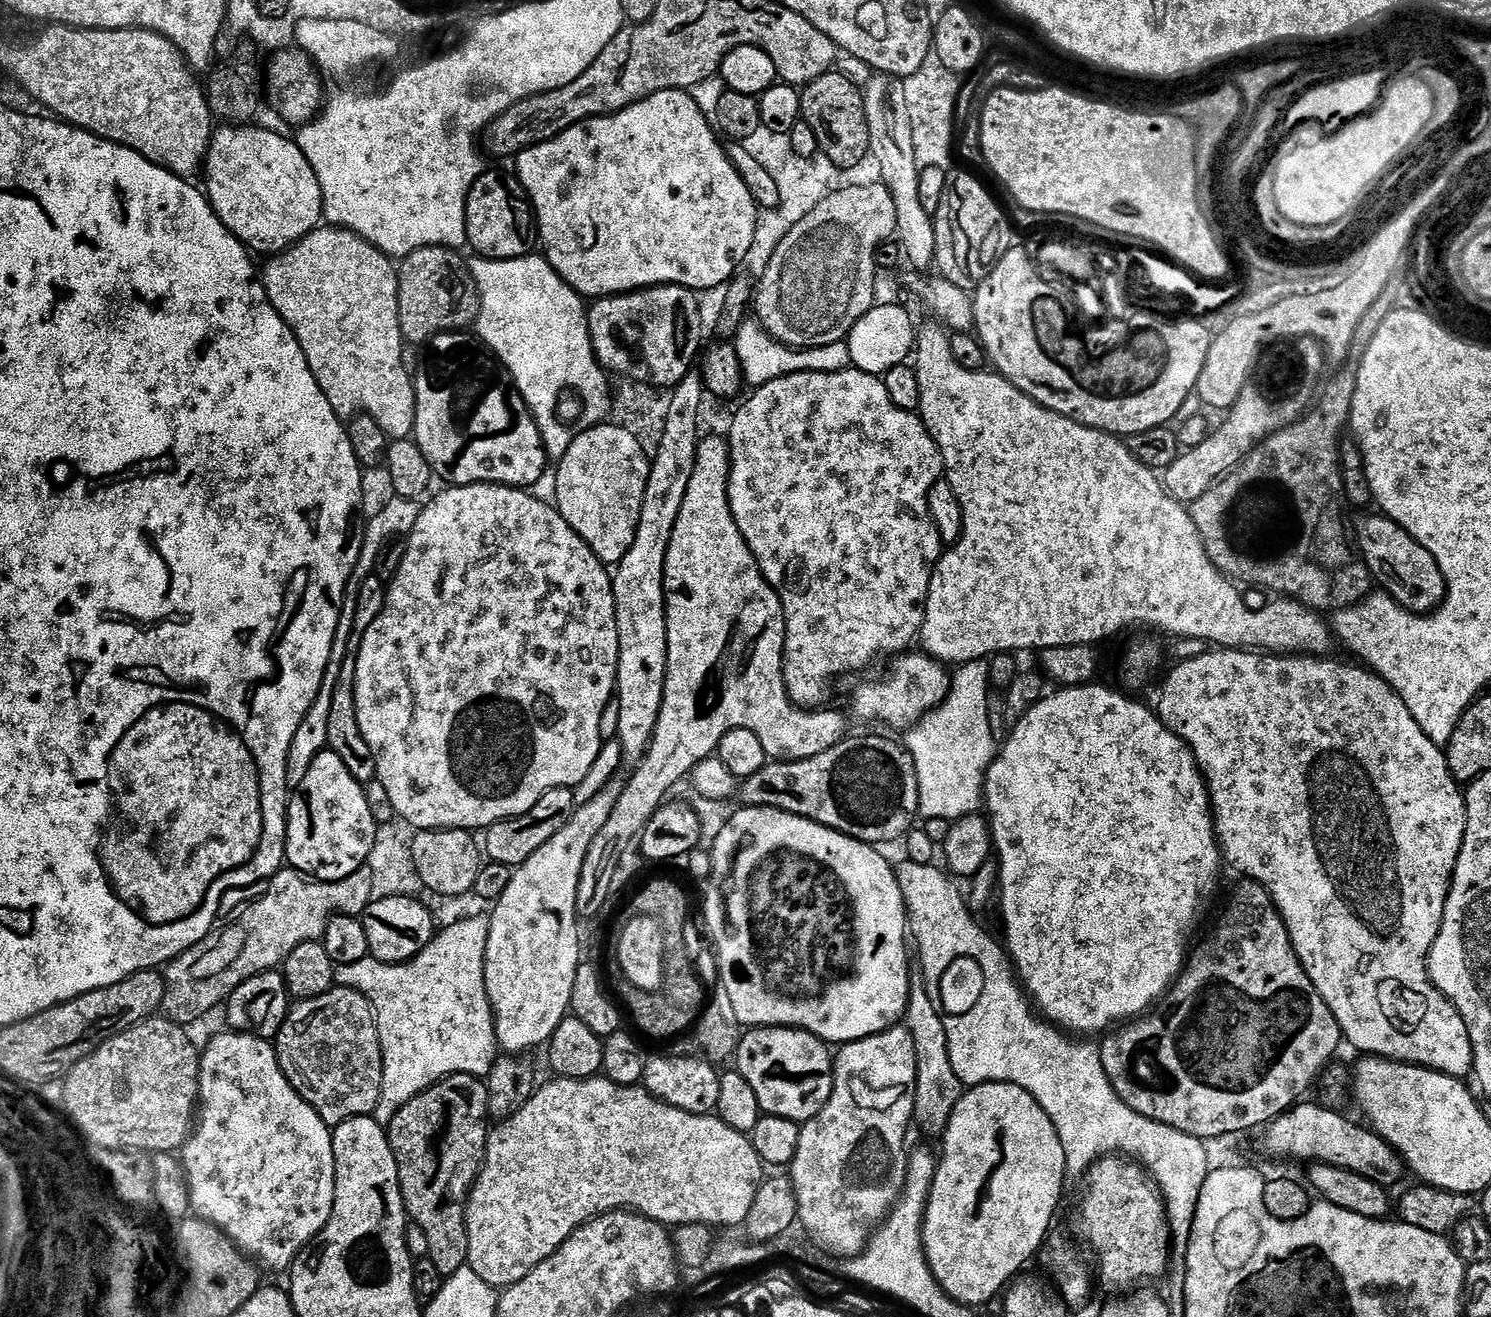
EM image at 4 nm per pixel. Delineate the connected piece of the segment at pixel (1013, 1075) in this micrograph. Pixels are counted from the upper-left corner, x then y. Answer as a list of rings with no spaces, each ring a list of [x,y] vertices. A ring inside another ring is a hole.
[[[1015,975],[1008,980],[992,980],[980,994],[974,994],[970,998],[970,1004],[954,1004],[946,1014],[938,1014],[938,1018],[946,1034],[950,1066],[961,1085],[989,1083],[1022,1086],[1022,1090],[1026,1090],[1034,1098],[1034,1102],[1038,1102],[1038,1106],[1046,1110],[1050,1122],[1054,1122],[1058,1138],[1068,1155],[1069,1169],[1073,1173],[1083,1173],[1101,1156],[1119,1154],[1135,1160],[1152,1177],[1166,1205],[1171,1239],[1175,1243],[1177,1240],[1180,1246],[1187,1245],[1198,1194],[1210,1171],[1208,1152],[1204,1149],[1207,1148],[1205,1141],[1130,1110],[1130,1106],[1126,1106],[1126,1102],[1122,1102],[1122,1098],[1118,1098],[1118,1094],[1112,1089],[1100,1061],[1097,1045],[1083,1044],[1080,1041],[1083,1039],[1065,1034],[1037,1015]]]

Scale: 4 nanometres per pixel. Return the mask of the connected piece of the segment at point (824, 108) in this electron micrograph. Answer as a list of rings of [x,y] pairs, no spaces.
[[[829,70],[818,78],[809,80],[799,93],[800,116],[803,122],[805,120],[808,123],[808,128],[812,131],[813,138],[820,143],[821,150],[831,156],[833,165],[846,163],[856,152],[852,143],[862,136],[862,120],[858,115],[858,88],[836,71]]]

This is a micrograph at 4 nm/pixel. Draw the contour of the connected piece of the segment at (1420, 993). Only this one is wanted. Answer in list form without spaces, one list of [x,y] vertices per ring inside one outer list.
[[[1431,984],[1428,990],[1404,990],[1402,1006],[1402,1059],[1403,1064],[1417,1064],[1442,1074],[1464,1078],[1473,1071],[1471,1044],[1464,1020],[1458,1010]]]

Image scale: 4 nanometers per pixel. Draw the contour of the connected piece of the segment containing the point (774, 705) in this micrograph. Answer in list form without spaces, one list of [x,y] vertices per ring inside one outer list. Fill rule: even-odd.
[[[781,671],[781,672],[780,672],[780,673],[778,673],[778,674],[777,674],[777,676],[736,676],[736,678],[738,678],[738,728],[741,728],[741,729],[742,729],[742,730],[750,730],[750,734],[754,734],[754,735],[755,735],[755,736],[756,736],[756,737],[757,737],[757,738],[758,738],[758,742],[762,742],[762,750],[763,750],[763,751],[764,751],[764,755],[765,755],[765,757],[768,757],[768,758],[771,758],[771,759],[772,759],[772,760],[773,760],[773,761],[776,761],[776,762],[783,762],[783,761],[785,761],[785,760],[805,760],[805,759],[806,759],[806,758],[814,758],[814,754],[822,754],[822,750],[830,750],[830,746],[834,746],[834,745],[835,745],[835,744],[836,744],[836,743],[837,743],[837,742],[839,742],[839,741],[840,741],[840,740],[843,740],[843,739],[845,739],[845,736],[846,736],[846,733],[847,733],[847,732],[848,732],[848,731],[849,731],[849,729],[848,729],[848,730],[847,730],[847,728],[848,728],[848,724],[847,724],[847,722],[846,722],[846,721],[844,721],[844,716],[843,716],[843,714],[842,714],[842,713],[840,713],[840,712],[816,712],[816,711],[820,711],[820,710],[812,710],[812,711],[809,711],[809,709],[808,709],[808,708],[807,708],[807,707],[804,707],[804,706],[801,706],[801,705],[798,705],[798,704],[794,704],[794,703],[792,703],[792,699],[791,699],[791,698],[789,698],[789,697],[788,697],[788,689],[787,689],[787,688],[785,688],[785,687],[784,687],[784,674],[783,674],[783,671]],[[807,716],[808,716],[808,720],[809,720],[809,722],[810,722],[810,723],[812,723],[812,724],[813,724],[813,726],[814,726],[814,727],[816,727],[816,732],[804,732],[804,719],[806,719],[806,718],[807,718]]]

